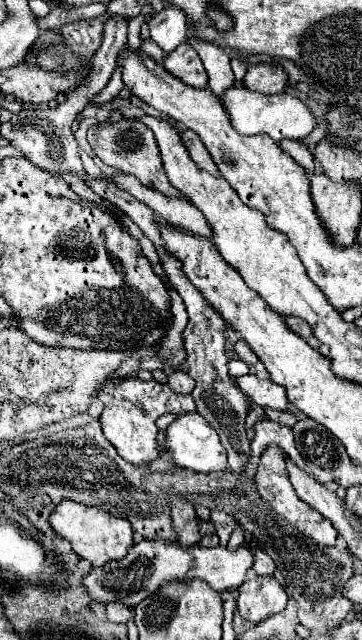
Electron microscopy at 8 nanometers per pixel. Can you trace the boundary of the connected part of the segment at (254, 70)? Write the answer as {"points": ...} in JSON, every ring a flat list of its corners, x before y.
{"points":[[271,64,251,66,243,78,243,86,247,90,261,94,279,94,285,90,285,84,287,84,287,74]]}

